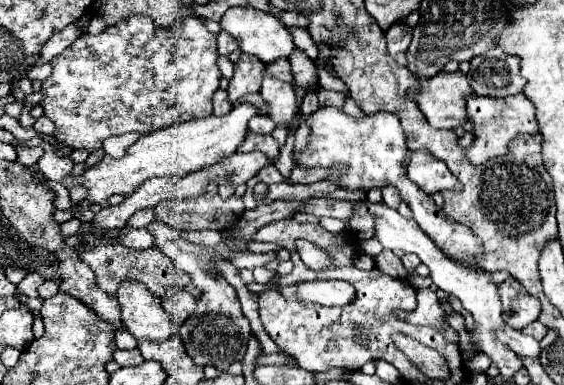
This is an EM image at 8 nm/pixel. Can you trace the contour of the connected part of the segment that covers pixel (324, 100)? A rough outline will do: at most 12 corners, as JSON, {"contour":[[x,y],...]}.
{"contour":[[318,88],[320,107],[342,108],[344,94]]}

